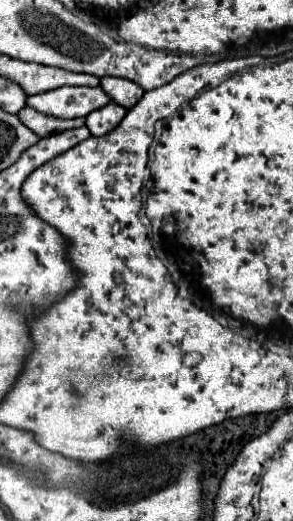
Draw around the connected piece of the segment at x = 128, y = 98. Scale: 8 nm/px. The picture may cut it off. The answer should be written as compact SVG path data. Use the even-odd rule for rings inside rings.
M105 76L101 78L101 88L103 92L119 106L123 108L133 108L137 104L137 100L143 96L143 88L137 86L135 82L127 80L127 78L115 78L115 76Z

